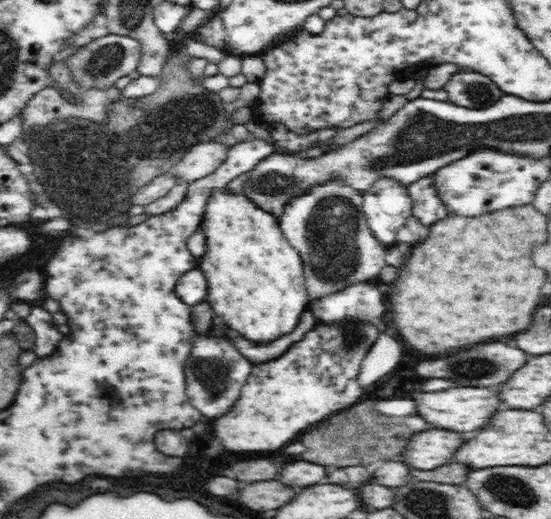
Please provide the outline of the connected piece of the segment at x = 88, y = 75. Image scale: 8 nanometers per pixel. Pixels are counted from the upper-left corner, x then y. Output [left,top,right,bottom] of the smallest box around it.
[64,33,141,88]

